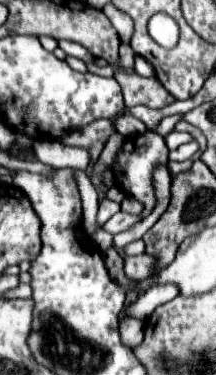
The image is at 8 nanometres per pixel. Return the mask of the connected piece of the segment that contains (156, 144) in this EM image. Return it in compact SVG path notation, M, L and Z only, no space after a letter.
M147 130L145 134L139 134L139 136L129 136L125 140L125 144L121 146L121 152L117 154L115 162L109 166L113 176L115 176L115 182L117 186L131 198L139 200L143 204L143 210L141 210L141 218L149 216L149 212L153 210L155 206L155 192L153 192L153 180L151 180L151 174L153 174L153 168L157 164L165 164L167 162L167 144L163 140L163 136L159 136L157 132L153 130Z

